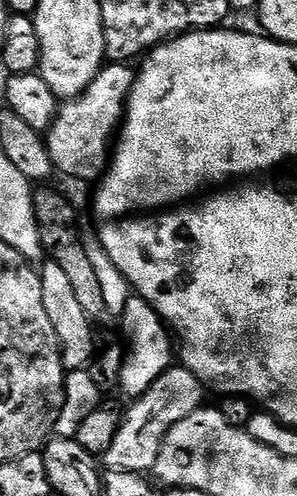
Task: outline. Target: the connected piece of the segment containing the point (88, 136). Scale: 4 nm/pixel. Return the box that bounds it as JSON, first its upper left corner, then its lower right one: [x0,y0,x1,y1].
[46,63,134,182]

